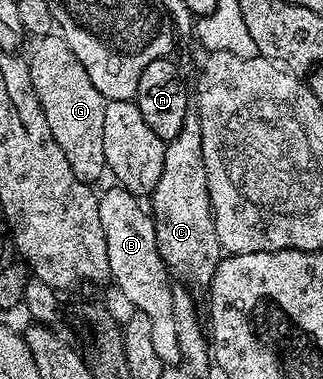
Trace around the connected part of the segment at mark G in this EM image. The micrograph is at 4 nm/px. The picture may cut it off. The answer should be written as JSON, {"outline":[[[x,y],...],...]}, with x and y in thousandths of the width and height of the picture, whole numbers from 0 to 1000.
{"outline":[[[186,92],[130,98],[105,119],[115,121],[102,129],[102,150],[87,153],[96,219],[133,282],[146,335],[158,335],[170,377],[183,377],[195,409],[207,409],[207,430],[220,430],[220,451],[232,451],[241,472],[300,483],[331,449],[319,409],[325,256],[307,251],[294,219],[282,219],[269,187],[257,187],[257,166],[232,156],[232,135],[207,124]]]}

